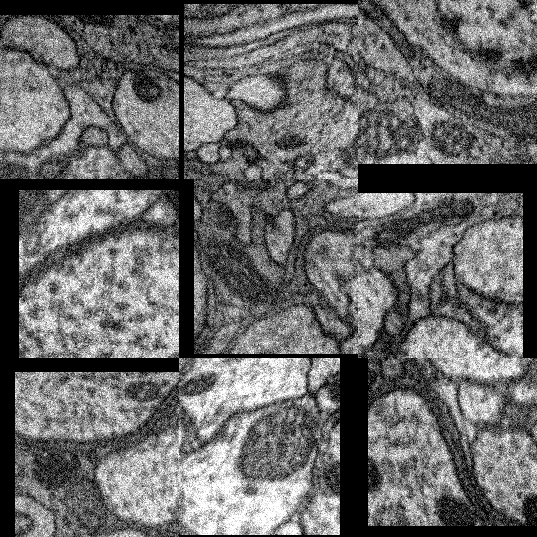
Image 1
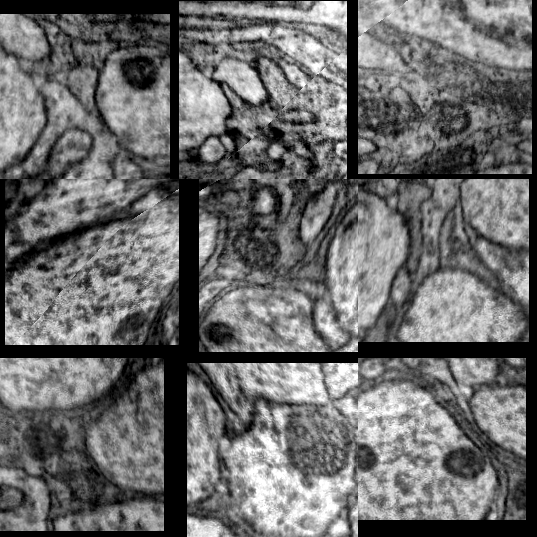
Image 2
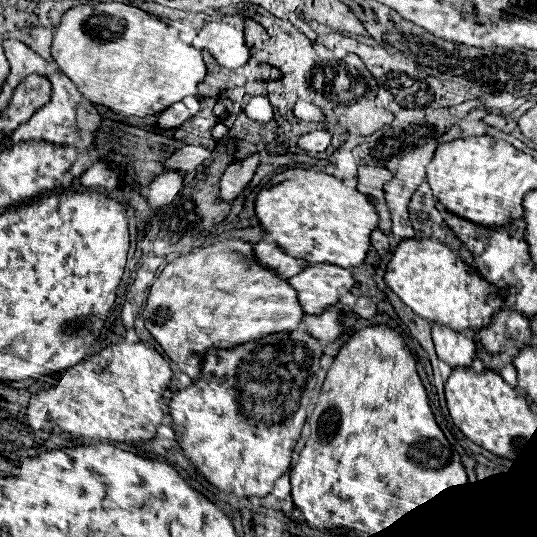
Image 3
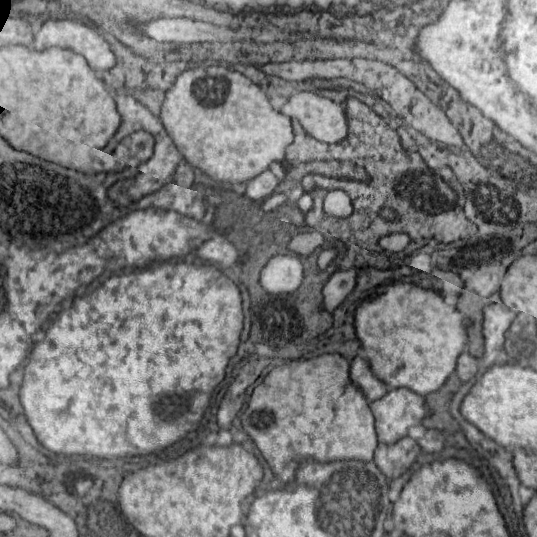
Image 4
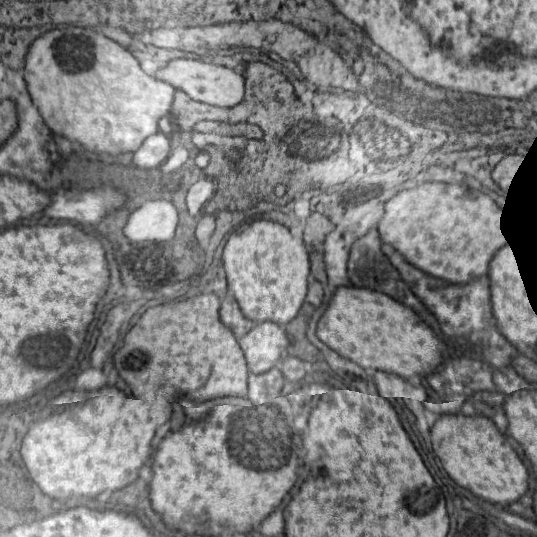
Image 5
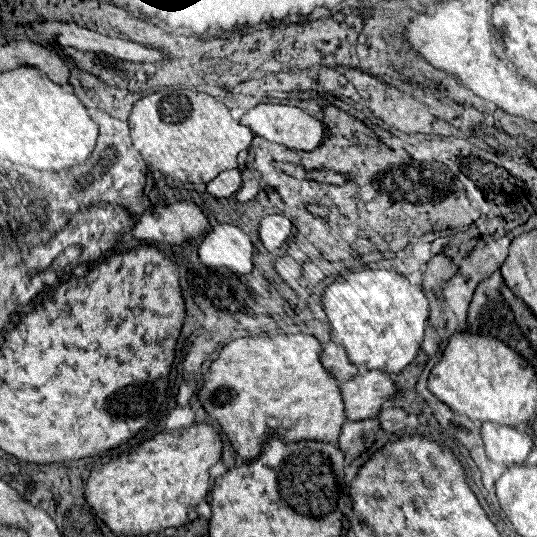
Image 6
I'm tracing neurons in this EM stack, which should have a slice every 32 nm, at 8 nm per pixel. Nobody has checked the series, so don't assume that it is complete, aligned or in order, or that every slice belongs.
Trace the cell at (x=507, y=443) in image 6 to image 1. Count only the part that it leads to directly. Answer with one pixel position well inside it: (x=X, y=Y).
(x=478, y=404)

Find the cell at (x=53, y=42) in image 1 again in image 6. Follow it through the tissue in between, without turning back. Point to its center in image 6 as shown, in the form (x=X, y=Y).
(x=11, y=55)

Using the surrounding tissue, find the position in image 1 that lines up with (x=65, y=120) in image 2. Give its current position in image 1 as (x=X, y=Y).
(x=87, y=118)

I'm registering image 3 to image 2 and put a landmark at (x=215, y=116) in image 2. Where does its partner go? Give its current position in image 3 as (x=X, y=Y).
(x=188, y=79)

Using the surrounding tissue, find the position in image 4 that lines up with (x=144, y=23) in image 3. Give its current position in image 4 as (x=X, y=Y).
(x=244, y=85)

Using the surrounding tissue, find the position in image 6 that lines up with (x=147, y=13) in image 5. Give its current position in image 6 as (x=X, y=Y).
(x=241, y=66)

